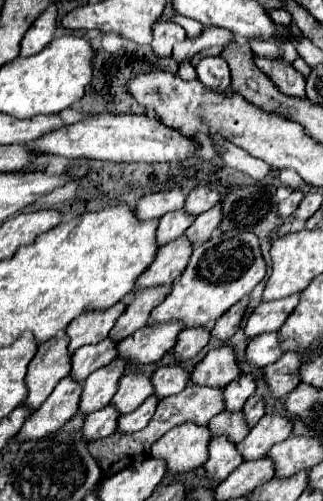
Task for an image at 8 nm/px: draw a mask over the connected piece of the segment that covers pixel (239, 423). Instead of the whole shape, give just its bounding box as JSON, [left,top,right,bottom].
[208,412,250,442]

